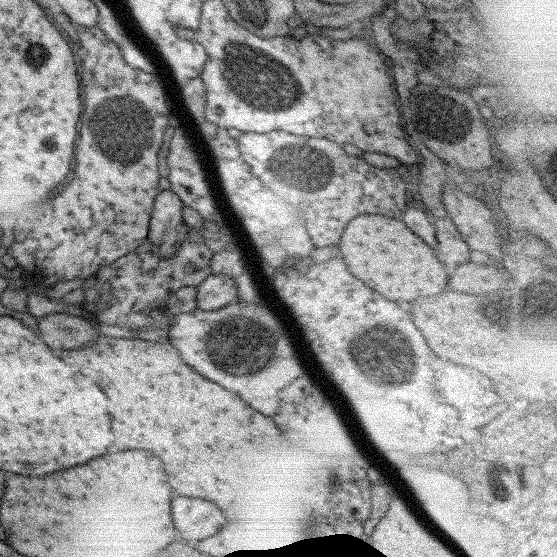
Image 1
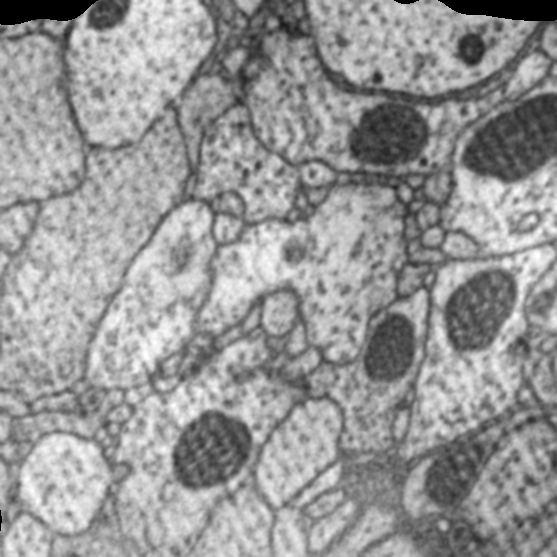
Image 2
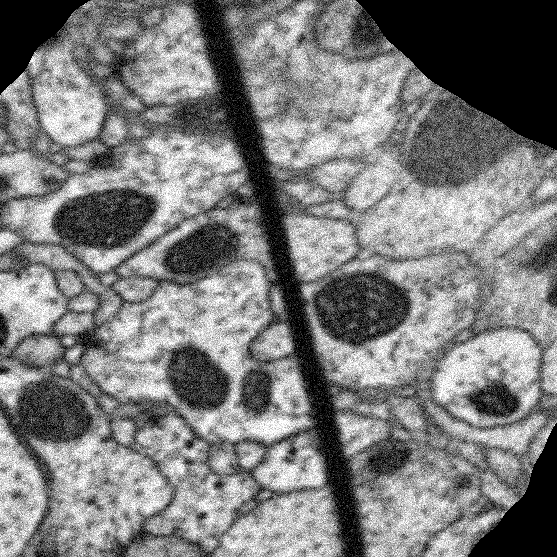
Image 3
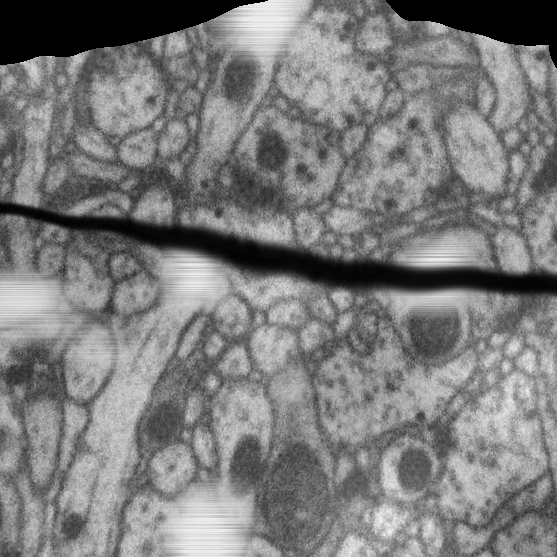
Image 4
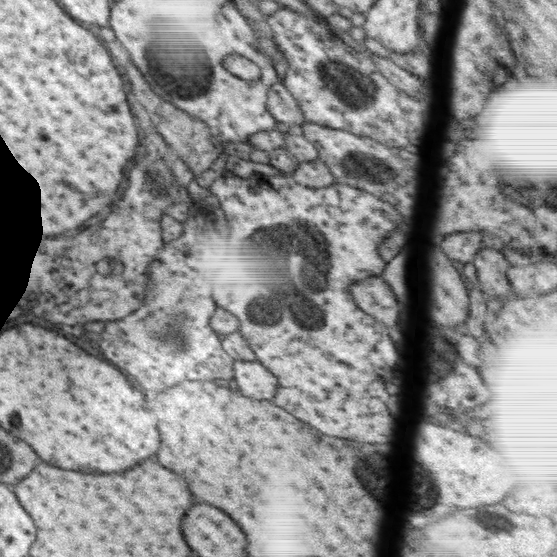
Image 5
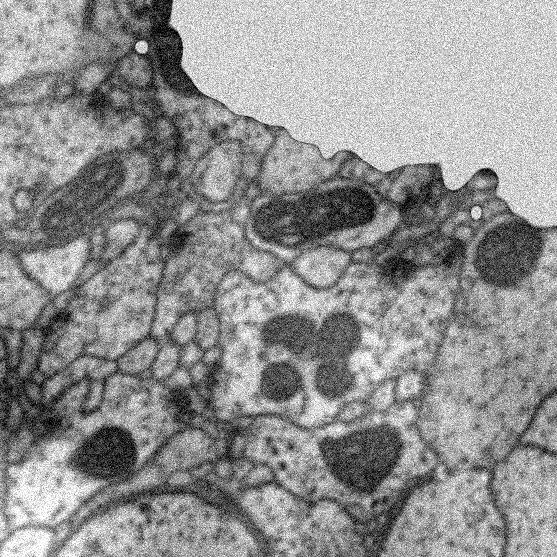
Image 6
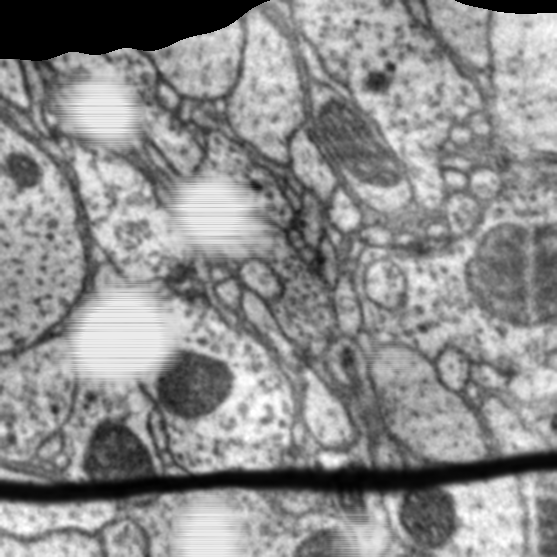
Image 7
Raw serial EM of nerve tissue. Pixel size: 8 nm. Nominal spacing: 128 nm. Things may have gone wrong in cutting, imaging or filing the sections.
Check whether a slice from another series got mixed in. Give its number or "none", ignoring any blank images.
4

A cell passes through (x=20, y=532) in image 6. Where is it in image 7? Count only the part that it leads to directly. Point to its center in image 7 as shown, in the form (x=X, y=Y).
(x=4, y=75)

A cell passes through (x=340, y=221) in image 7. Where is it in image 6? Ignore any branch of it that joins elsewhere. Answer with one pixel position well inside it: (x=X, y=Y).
(x=120, y=234)

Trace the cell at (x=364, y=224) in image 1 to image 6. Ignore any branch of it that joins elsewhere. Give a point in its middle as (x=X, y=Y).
(x=311, y=152)

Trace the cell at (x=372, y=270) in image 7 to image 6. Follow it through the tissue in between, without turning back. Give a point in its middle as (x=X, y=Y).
(x=215, y=177)

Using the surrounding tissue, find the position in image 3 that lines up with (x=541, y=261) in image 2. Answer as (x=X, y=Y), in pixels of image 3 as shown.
(x=19, y=211)

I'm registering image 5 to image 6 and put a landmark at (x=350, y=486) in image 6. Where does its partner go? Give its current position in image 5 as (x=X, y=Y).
(x=139, y=316)

